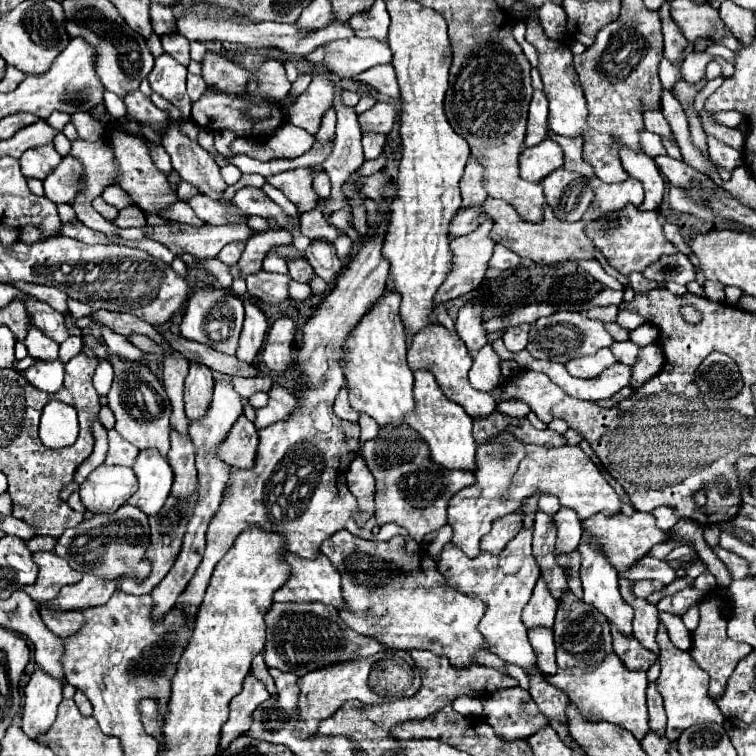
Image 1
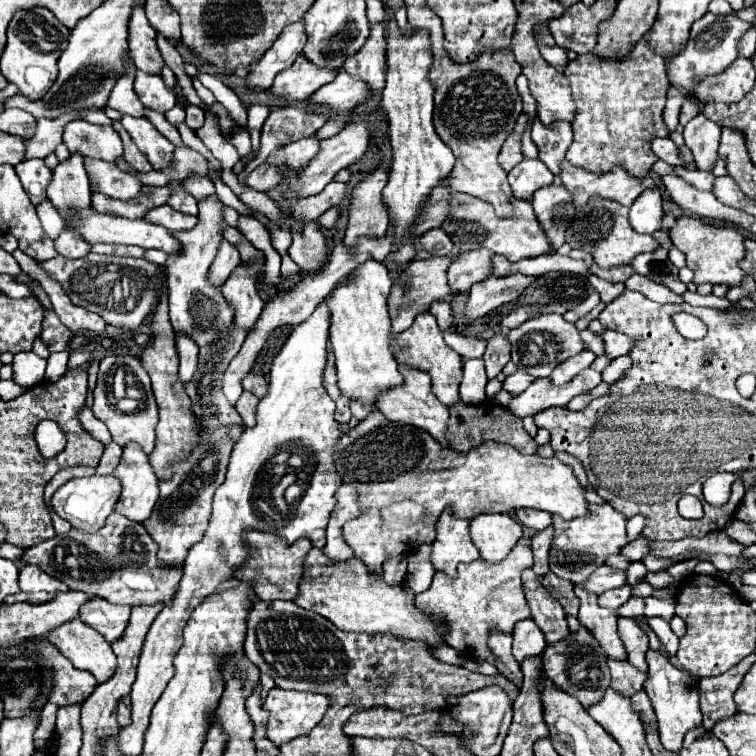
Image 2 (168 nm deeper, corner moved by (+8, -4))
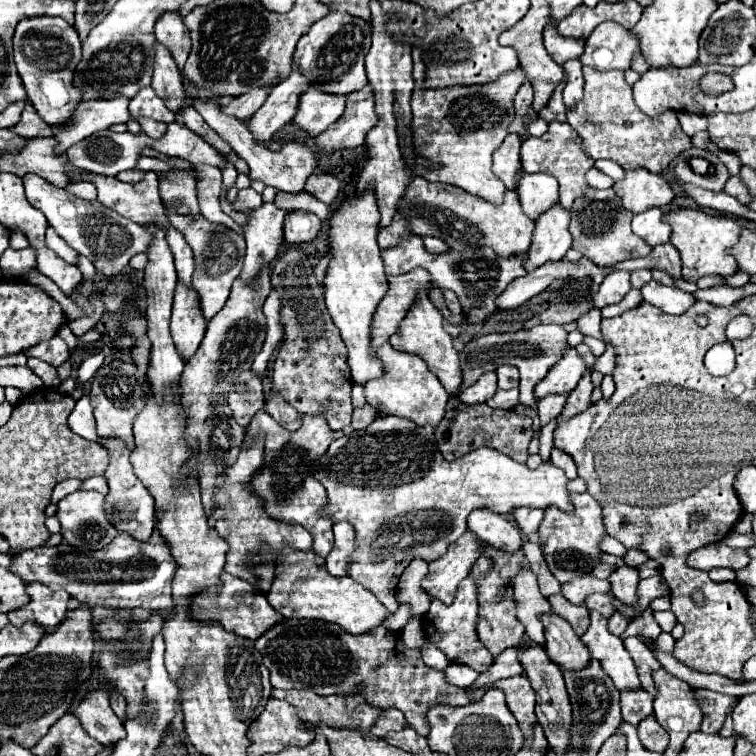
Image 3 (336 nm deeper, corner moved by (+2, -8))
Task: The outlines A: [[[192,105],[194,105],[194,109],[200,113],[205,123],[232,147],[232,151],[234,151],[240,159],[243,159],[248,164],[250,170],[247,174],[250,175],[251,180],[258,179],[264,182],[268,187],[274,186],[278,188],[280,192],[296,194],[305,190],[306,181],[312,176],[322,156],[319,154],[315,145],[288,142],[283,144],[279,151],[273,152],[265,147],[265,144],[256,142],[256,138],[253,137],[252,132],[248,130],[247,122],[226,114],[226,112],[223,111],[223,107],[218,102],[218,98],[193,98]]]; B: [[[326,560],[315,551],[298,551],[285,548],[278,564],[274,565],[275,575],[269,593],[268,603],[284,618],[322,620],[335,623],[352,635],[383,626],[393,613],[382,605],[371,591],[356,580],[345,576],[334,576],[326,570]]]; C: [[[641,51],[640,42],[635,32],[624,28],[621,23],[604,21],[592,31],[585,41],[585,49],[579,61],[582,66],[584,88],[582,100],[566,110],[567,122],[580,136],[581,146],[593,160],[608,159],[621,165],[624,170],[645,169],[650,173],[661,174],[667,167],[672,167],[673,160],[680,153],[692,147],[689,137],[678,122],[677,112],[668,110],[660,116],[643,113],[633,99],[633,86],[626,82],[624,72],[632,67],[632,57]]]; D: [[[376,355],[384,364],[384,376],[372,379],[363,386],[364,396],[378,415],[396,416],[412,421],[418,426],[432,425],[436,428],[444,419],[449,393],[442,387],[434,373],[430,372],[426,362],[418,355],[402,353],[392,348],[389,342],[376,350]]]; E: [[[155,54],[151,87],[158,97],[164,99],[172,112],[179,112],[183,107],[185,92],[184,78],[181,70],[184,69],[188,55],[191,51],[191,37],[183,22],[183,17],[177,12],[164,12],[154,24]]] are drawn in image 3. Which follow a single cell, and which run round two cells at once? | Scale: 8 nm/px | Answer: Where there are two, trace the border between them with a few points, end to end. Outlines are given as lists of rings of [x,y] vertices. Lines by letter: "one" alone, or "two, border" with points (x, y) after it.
A: one
B: one
C: two, border (583, 66), (587, 65), (600, 70), (620, 69), (623, 72)
D: one
E: two, border (155, 42), (161, 42), (167, 48), (180, 70)

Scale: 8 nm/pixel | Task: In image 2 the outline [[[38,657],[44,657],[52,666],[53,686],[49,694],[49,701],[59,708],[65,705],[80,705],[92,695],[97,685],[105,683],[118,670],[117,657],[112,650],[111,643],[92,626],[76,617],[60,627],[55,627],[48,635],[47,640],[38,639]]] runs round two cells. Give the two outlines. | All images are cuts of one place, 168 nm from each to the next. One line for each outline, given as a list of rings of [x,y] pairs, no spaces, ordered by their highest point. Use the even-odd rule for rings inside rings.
[[[79,617],[55,627],[50,631],[47,641],[56,646],[76,669],[94,675],[98,684],[108,681],[118,670],[117,657],[111,643],[107,643],[98,631]]]
[[[38,639],[38,657],[44,657],[52,666],[53,686],[49,694],[49,701],[59,708],[65,705],[80,705],[92,695],[98,680],[89,672],[76,669],[69,659],[51,645],[47,640]]]

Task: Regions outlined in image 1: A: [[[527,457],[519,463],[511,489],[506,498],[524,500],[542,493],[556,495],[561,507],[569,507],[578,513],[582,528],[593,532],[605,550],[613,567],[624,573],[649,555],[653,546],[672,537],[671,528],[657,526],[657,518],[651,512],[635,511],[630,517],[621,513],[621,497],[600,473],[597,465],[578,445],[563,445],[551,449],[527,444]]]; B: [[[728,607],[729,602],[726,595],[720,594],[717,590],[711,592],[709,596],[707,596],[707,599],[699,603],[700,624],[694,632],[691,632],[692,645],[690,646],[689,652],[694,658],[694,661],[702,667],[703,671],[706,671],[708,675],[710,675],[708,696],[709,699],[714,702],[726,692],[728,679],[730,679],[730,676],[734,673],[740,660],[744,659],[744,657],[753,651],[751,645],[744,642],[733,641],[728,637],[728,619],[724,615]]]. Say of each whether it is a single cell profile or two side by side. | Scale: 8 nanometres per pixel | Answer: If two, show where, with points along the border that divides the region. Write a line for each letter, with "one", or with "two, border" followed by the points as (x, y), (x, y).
A: two, border (620, 512), (612, 515), (597, 513), (582, 521)
B: one

